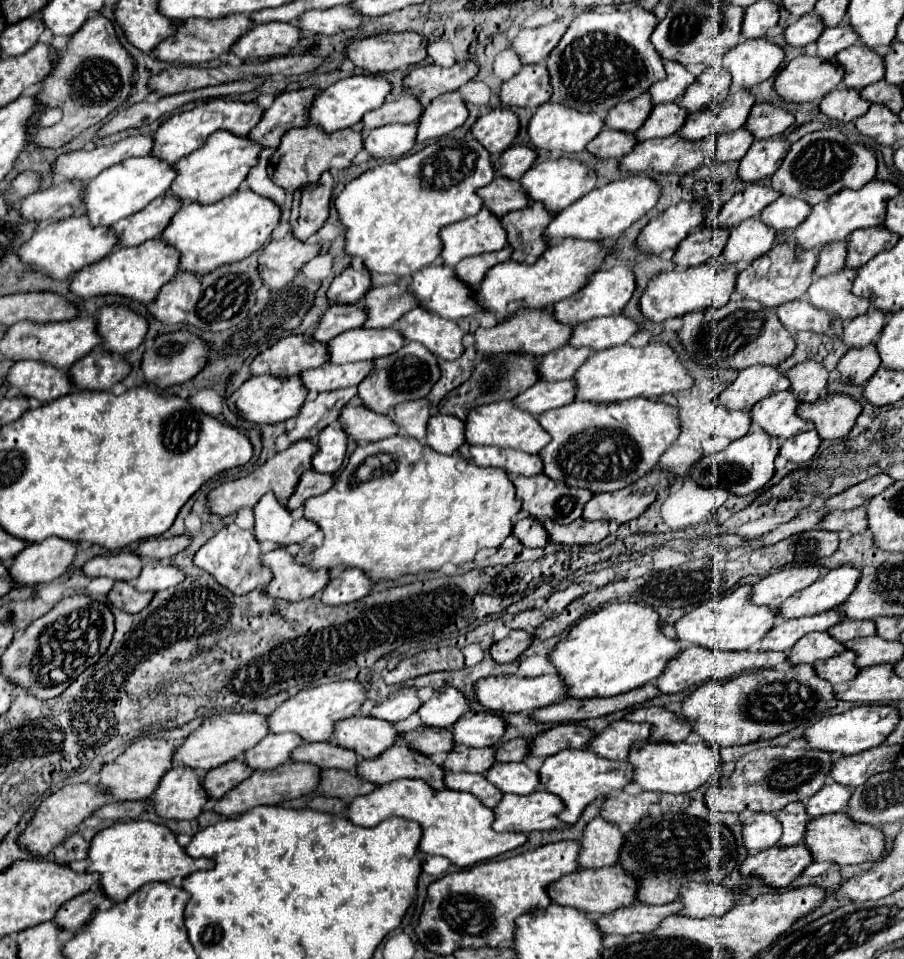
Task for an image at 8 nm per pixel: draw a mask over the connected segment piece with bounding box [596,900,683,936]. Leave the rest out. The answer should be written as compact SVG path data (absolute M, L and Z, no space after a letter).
M676 900L672 904L650 906L650 904L636 904L632 908L620 908L612 914L600 916L596 922L604 934L624 934L630 936L632 932L652 932L660 922L668 916L678 914L683 908Z

